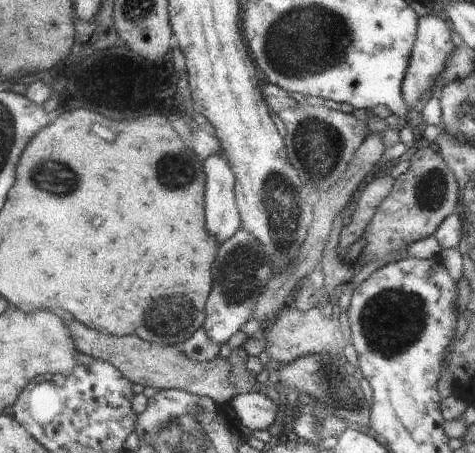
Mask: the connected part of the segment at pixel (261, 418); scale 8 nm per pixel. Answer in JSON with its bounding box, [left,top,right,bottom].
[228,389,278,435]

